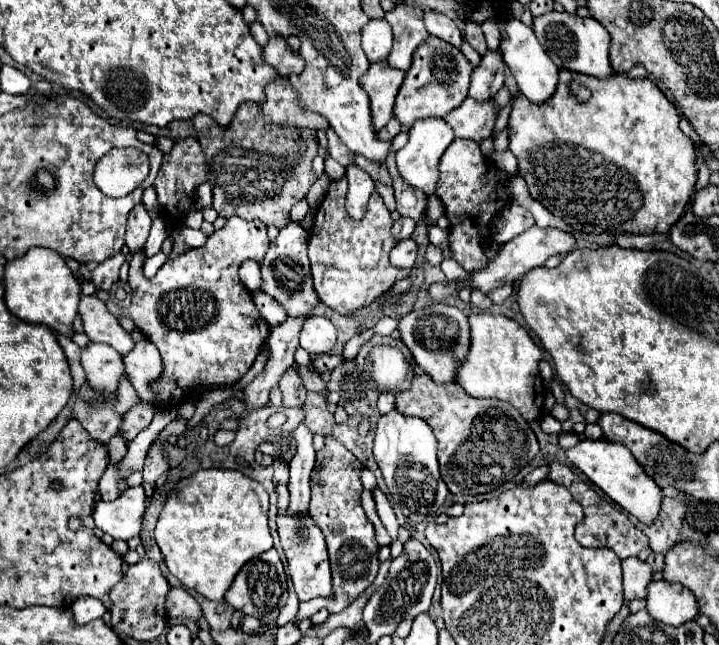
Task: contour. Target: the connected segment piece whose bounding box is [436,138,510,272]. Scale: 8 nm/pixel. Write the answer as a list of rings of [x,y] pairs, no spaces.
[[[454,140],[442,160],[440,160],[440,182],[438,182],[438,198],[444,202],[446,216],[452,224],[450,228],[450,258],[456,260],[464,270],[478,270],[486,266],[486,258],[480,250],[484,242],[478,224],[490,224],[494,214],[510,202],[508,194],[510,176],[498,170],[482,152],[474,140]]]

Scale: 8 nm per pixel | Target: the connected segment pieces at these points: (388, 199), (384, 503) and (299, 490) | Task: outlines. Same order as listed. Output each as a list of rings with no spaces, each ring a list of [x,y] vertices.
[[[376,182],[374,186],[376,186],[376,190],[382,194],[388,210],[394,212],[394,210],[396,210],[396,200],[394,200],[394,190],[392,190],[392,186],[386,186],[386,184],[382,184],[382,182]]]
[[[376,490],[376,510],[378,510],[378,516],[380,516],[384,528],[388,530],[392,542],[396,542],[398,540],[398,528],[400,528],[400,524],[398,524],[396,516],[394,516],[394,510],[390,508],[388,498],[380,490]]]
[[[300,422],[296,432],[292,432],[296,442],[296,454],[290,460],[290,514],[292,516],[306,516],[308,514],[308,502],[310,502],[310,472],[314,468],[314,444],[308,426]]]

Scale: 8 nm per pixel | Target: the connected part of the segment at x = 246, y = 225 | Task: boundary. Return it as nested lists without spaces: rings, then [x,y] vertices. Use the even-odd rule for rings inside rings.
[[[232,216],[226,220],[224,228],[214,230],[206,238],[204,246],[192,248],[178,258],[166,260],[164,266],[156,272],[156,276],[152,276],[152,280],[144,276],[144,250],[134,254],[130,262],[132,302],[128,308],[120,308],[114,306],[112,300],[108,300],[108,308],[118,318],[134,320],[136,328],[146,336],[146,340],[150,340],[160,350],[164,372],[160,380],[154,380],[150,384],[152,392],[156,394],[156,408],[176,408],[182,402],[200,398],[202,392],[198,390],[198,386],[232,386],[250,370],[256,354],[266,344],[270,326],[260,318],[258,308],[252,300],[252,292],[242,284],[238,270],[248,258],[256,262],[264,260],[268,244],[270,240],[266,234],[266,224],[262,220],[246,222],[242,218]]]

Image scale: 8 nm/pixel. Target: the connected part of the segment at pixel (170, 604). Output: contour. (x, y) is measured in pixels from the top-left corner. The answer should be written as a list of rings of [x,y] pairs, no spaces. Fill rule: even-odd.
[[[172,586],[166,596],[166,612],[170,618],[198,620],[202,616],[196,600],[184,588],[176,588],[176,586]]]

